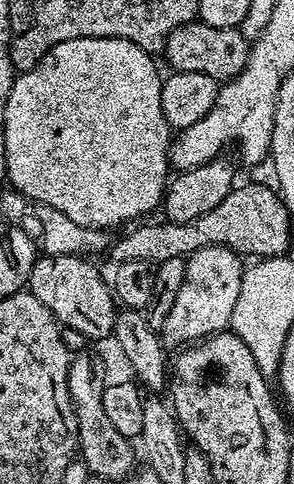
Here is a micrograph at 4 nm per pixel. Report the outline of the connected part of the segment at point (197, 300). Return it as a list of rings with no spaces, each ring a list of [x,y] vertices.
[[[220,244],[190,254],[186,259],[184,285],[180,285],[180,293],[176,293],[176,301],[172,301],[172,309],[168,309],[168,317],[160,328],[160,338],[167,348],[185,348],[231,326],[244,272],[242,261],[241,254]]]

